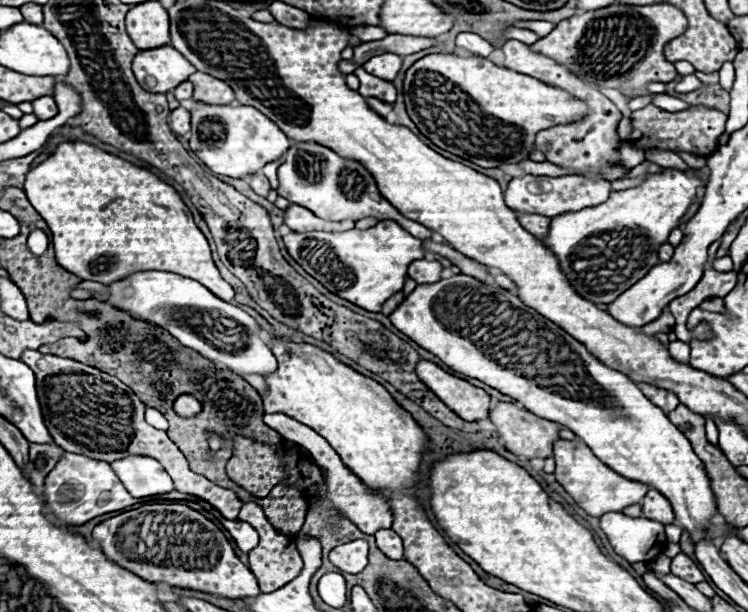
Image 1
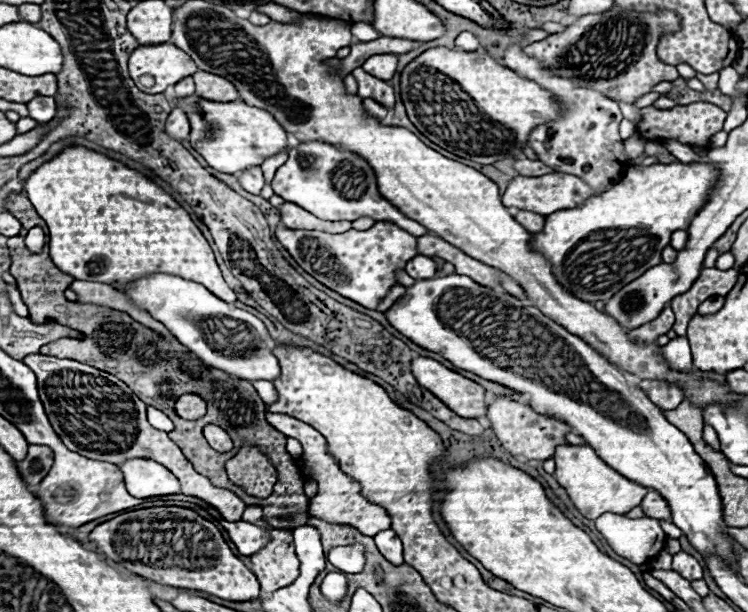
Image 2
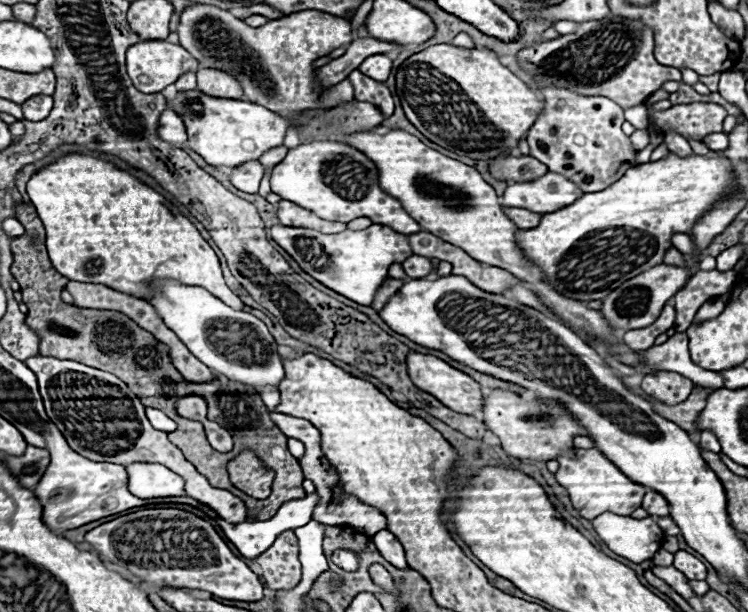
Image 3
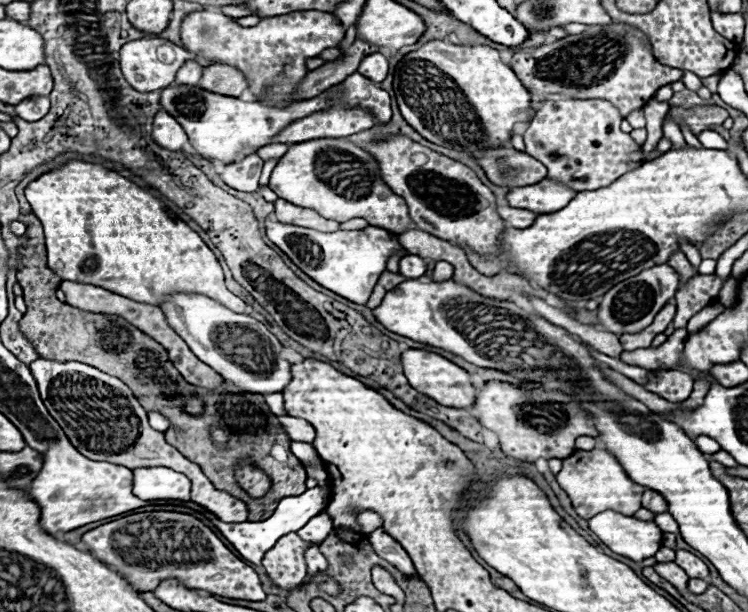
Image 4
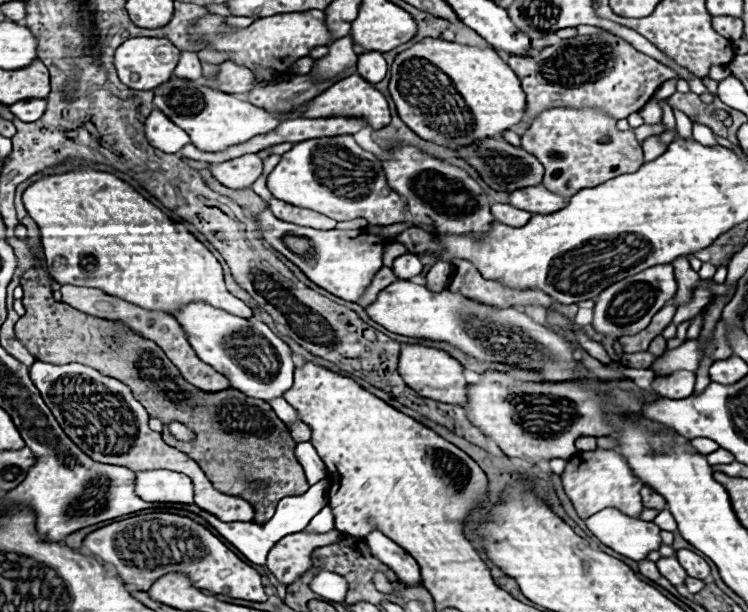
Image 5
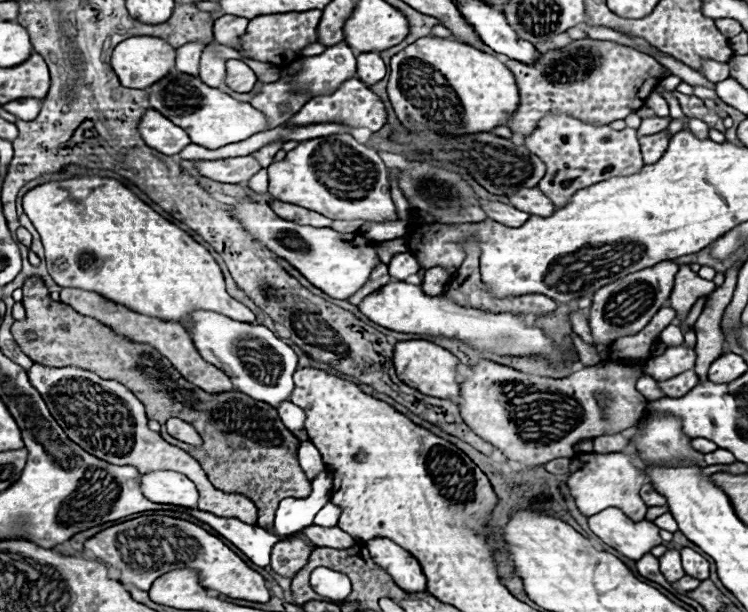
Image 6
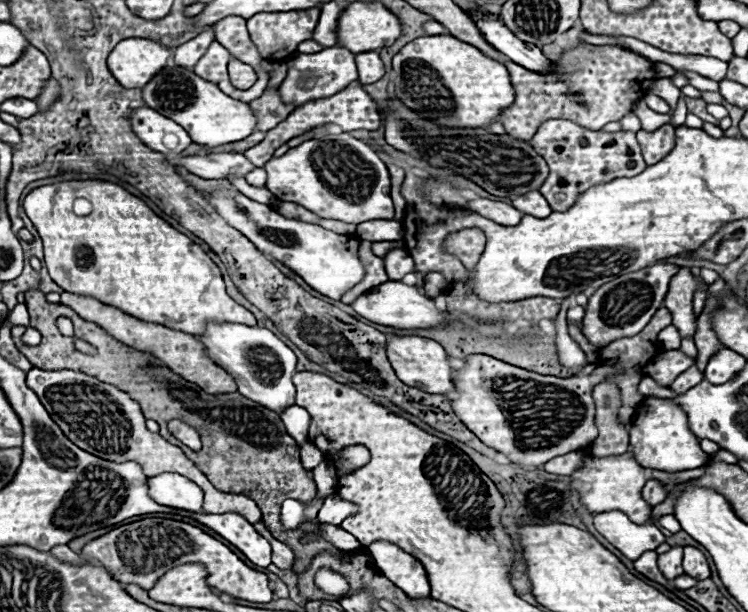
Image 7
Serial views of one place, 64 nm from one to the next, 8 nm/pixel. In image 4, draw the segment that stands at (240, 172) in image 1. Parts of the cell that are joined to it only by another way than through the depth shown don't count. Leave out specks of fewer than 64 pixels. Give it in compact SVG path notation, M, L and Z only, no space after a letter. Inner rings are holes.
M170 84L160 90L160 106L170 112L182 124L184 132L190 138L190 144L194 150L204 156L204 158L216 158L222 160L224 164L242 160L248 154L254 154L258 148L266 146L272 142L272 136L276 136L284 126L290 122L304 118L312 112L318 112L320 108L326 106L326 100L332 100L342 90L341 84L326 90L324 94L312 98L312 100L302 100L294 102L288 108L270 108L258 102L244 102L240 98L232 96L222 96L216 92L206 92L200 86L184 86L184 84Z

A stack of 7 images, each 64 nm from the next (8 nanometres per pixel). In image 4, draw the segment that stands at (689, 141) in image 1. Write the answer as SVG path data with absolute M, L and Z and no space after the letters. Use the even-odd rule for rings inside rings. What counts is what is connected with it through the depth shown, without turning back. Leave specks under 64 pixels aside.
M704 106L704 108L696 108L696 110L682 110L682 108L672 108L670 116L680 124L686 122L690 126L690 130L694 134L702 132L704 128L712 128L712 126L720 126L726 118L728 112L720 106Z

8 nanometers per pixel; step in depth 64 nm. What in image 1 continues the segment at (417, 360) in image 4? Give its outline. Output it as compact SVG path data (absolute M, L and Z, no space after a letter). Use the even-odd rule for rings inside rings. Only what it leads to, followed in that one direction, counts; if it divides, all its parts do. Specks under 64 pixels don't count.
M418 360L416 374L462 420L478 422L488 418L490 396L482 388L448 374L430 360Z

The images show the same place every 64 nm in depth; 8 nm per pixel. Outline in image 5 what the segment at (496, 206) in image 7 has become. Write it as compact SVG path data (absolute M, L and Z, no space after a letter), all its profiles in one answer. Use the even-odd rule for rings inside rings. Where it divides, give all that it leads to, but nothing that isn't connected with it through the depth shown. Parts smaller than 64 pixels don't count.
M498 202L490 206L490 212L492 212L494 220L498 220L502 224L508 224L508 226L522 226L532 218L530 212L518 210L518 208L510 206L510 204L498 204Z

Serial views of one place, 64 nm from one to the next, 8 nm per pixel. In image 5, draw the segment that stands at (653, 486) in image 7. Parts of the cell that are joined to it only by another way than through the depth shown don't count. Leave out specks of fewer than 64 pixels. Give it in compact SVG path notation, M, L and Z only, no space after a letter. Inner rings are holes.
M644 486L640 490L640 494L642 494L642 502L644 502L646 508L656 508L656 510L664 510L666 508L666 500L658 492L654 492L650 486Z

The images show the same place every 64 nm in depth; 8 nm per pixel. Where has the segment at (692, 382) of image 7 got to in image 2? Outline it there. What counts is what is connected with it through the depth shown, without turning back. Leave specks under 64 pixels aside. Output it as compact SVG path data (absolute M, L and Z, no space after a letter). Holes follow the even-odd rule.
M642 380L640 388L662 410L672 410L684 400L684 388L670 384L666 380Z

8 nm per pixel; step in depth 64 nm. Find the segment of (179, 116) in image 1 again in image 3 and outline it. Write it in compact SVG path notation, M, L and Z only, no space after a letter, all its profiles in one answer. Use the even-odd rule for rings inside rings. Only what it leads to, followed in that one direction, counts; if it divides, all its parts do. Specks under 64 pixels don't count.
M166 110L162 112L158 120L158 136L160 140L166 140L168 144L174 144L176 148L182 148L186 142L186 128L184 122L178 118L176 112Z

